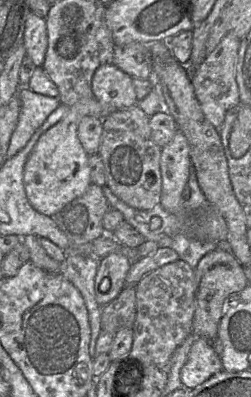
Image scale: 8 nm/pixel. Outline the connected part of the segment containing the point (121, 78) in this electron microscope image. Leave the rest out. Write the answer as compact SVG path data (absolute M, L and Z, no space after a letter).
M113 63L94 72L92 91L99 102L114 110L128 109L138 102L133 78Z

